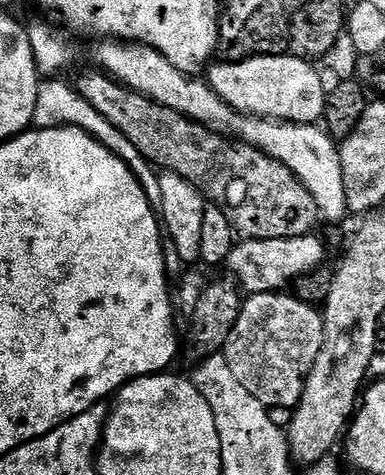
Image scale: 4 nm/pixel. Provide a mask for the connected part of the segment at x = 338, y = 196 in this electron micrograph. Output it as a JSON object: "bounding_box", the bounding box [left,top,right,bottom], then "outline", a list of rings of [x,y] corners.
{"bounding_box":[95,40,349,222],"outline":[[[104,40],[101,43],[95,65],[111,75],[115,81],[166,108],[174,108],[174,112],[182,112],[182,116],[201,122],[214,132],[227,134],[230,138],[250,144],[274,160],[286,164],[314,196],[314,204],[320,209],[320,218],[323,221],[340,222],[344,217],[349,217],[346,184],[342,180],[340,148],[337,139],[333,138],[327,129],[316,124],[278,122],[274,118],[244,114],[243,111],[226,104],[226,100],[215,94],[207,81],[183,74],[178,68],[174,68],[174,64],[170,64],[170,60],[166,60],[166,56],[162,56],[154,48],[143,46],[141,42],[123,40]]]}

